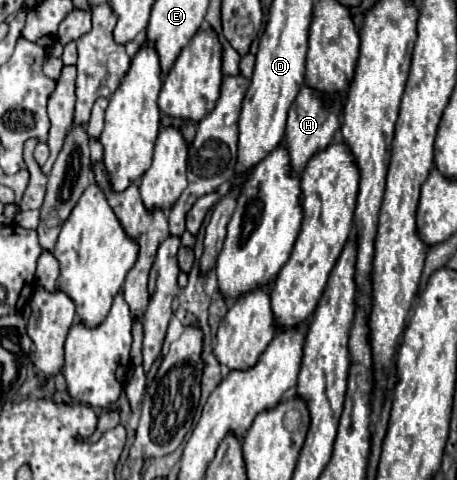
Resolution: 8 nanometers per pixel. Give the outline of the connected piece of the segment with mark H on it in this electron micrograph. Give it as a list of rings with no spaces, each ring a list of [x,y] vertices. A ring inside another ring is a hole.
[[[304,86],[300,90],[298,98],[290,106],[288,122],[286,122],[286,134],[284,134],[284,148],[286,148],[288,156],[290,156],[290,172],[294,176],[300,176],[300,172],[306,168],[310,156],[322,152],[332,142],[336,130],[340,128],[340,112],[342,112],[340,100],[336,100],[328,108],[324,98],[320,94],[316,94],[312,88]]]

